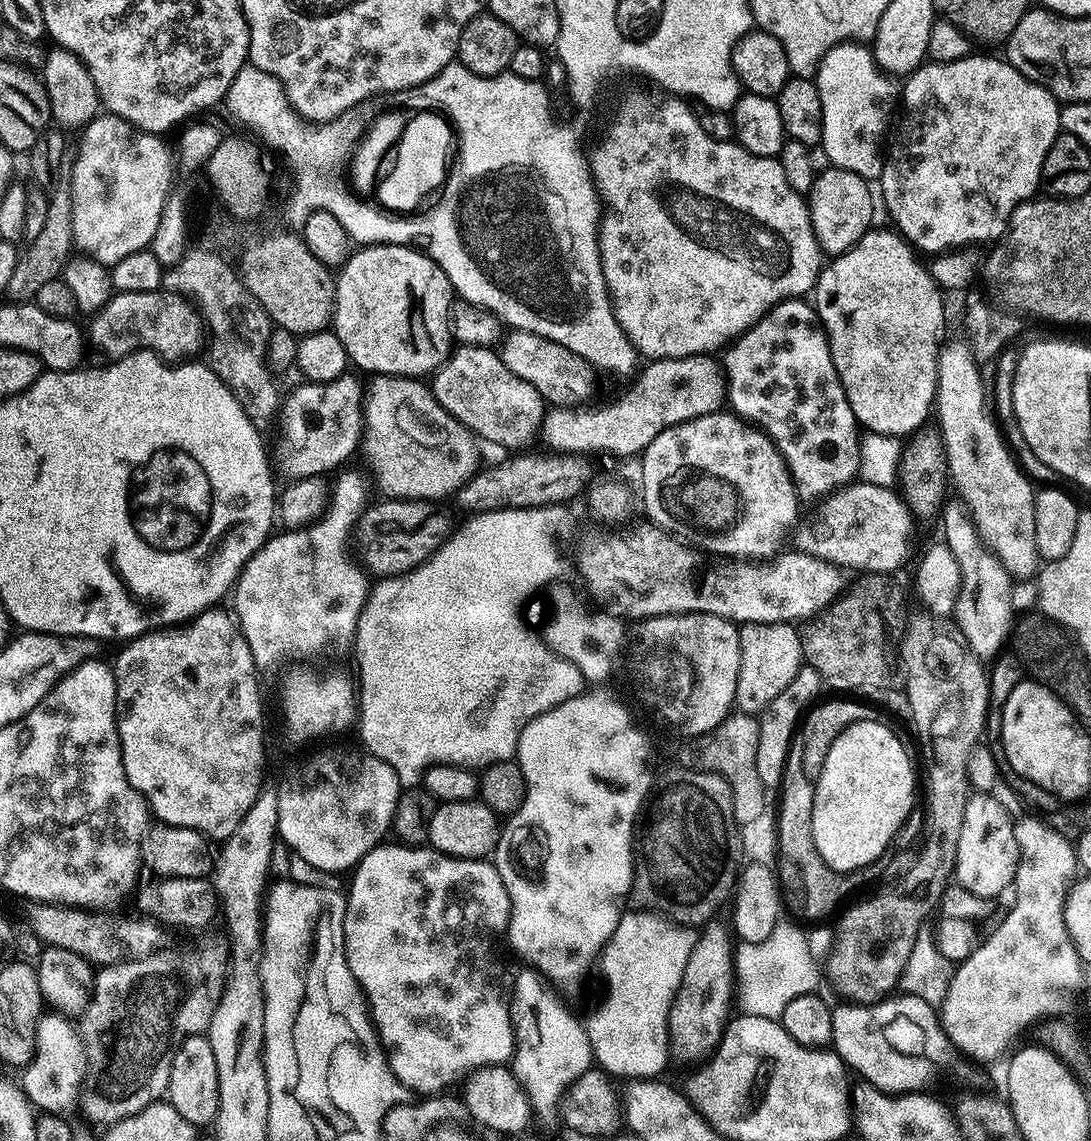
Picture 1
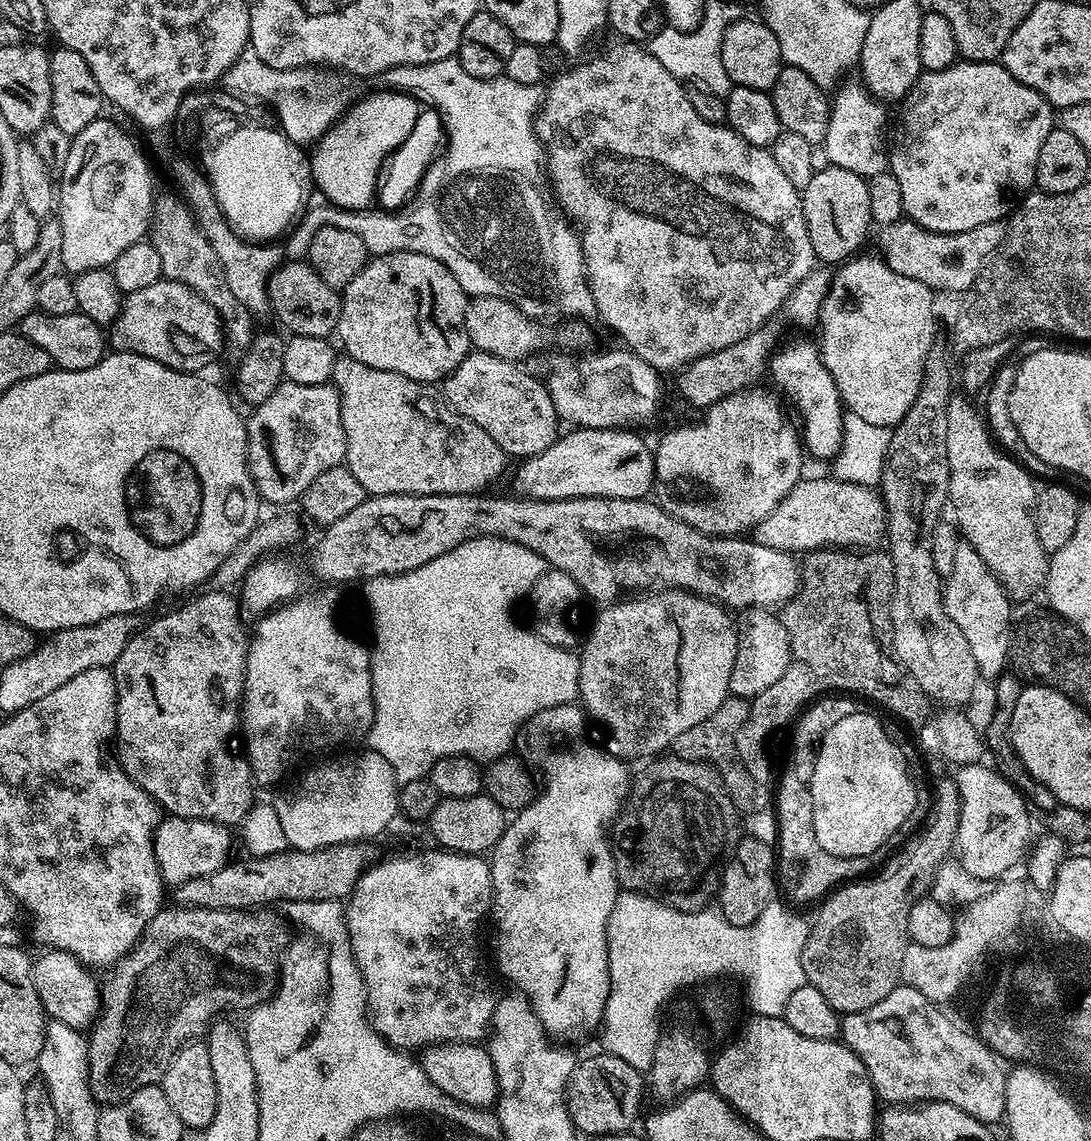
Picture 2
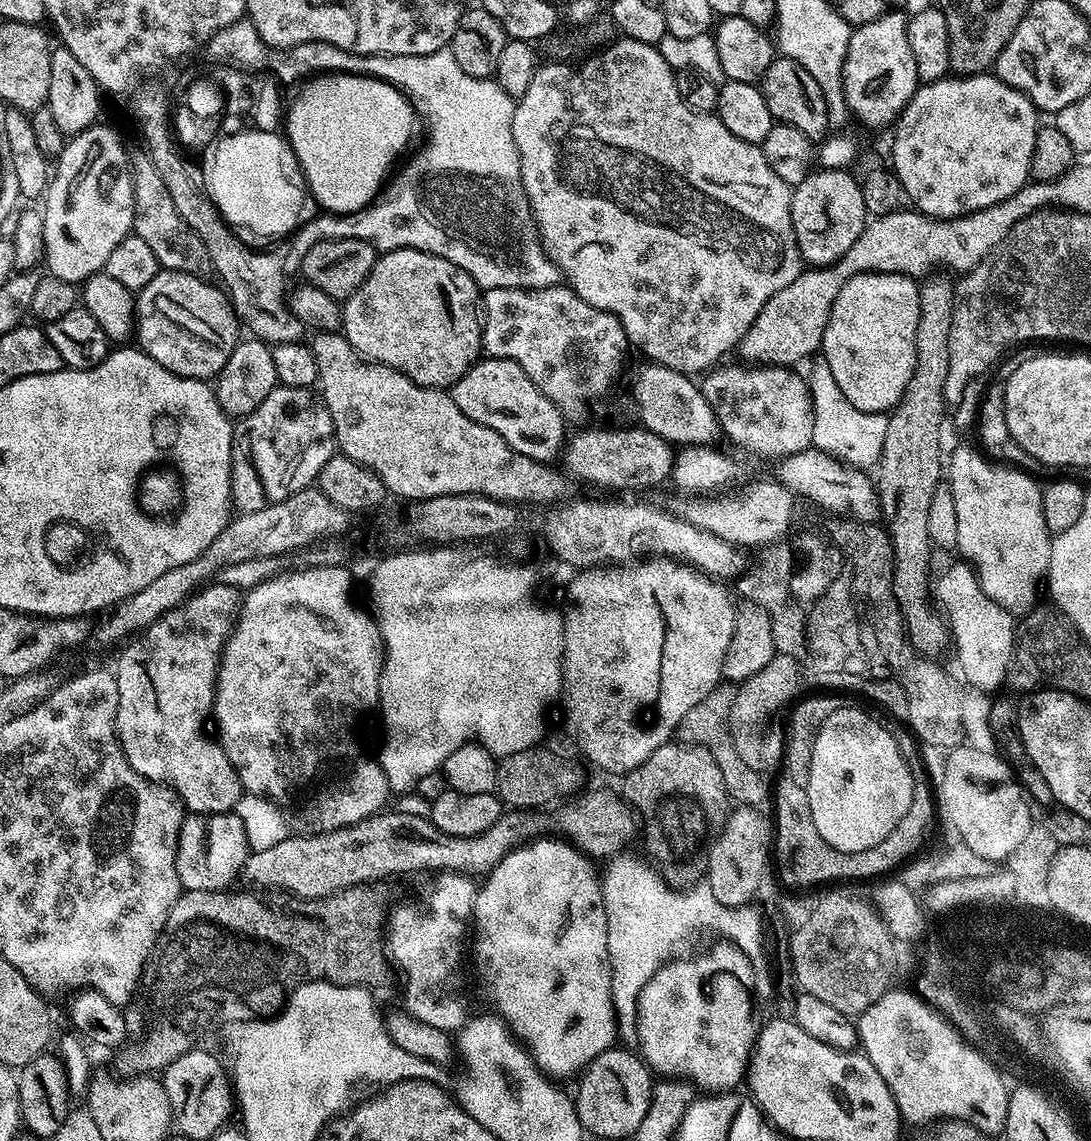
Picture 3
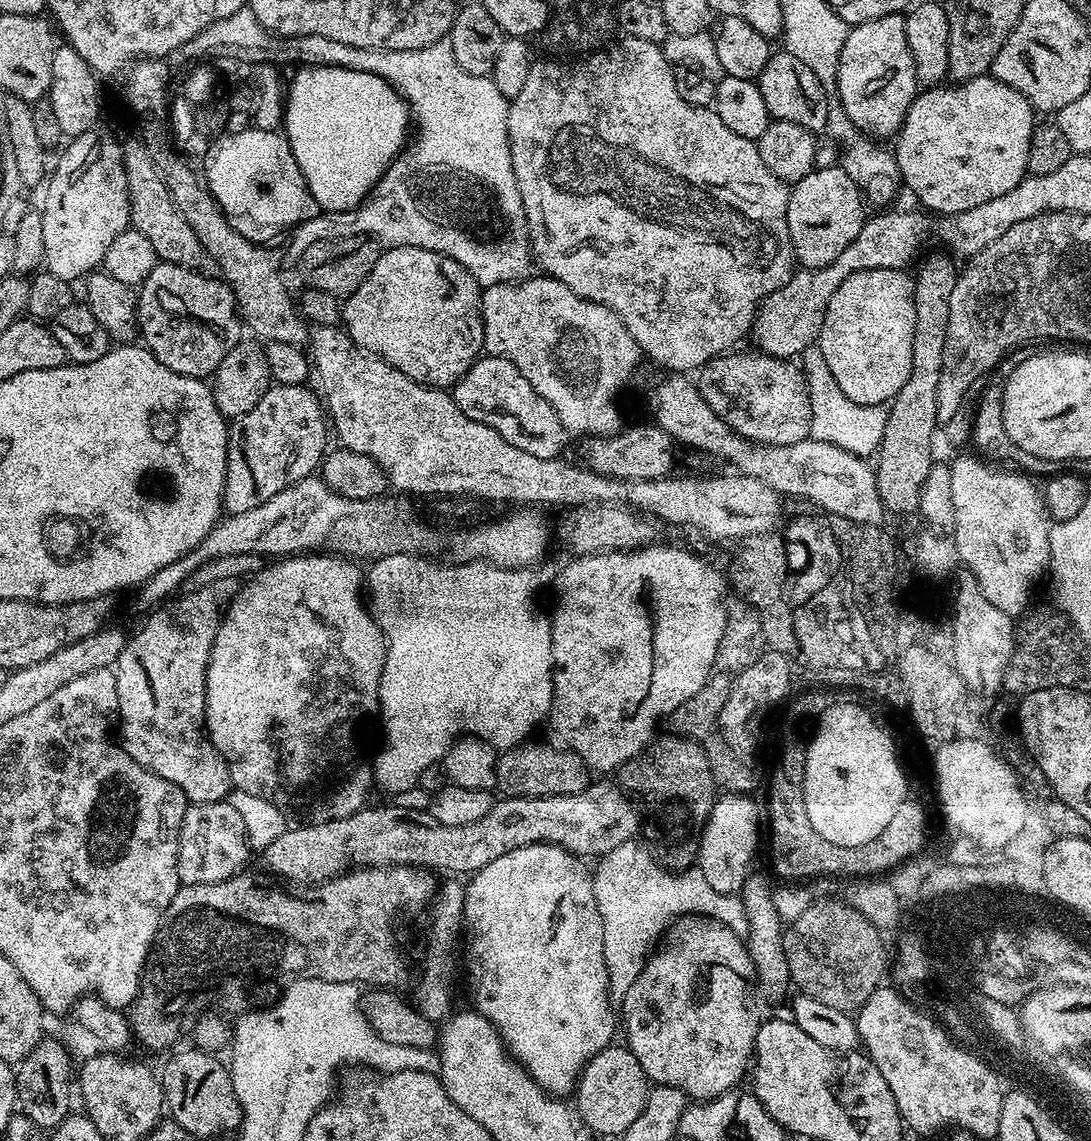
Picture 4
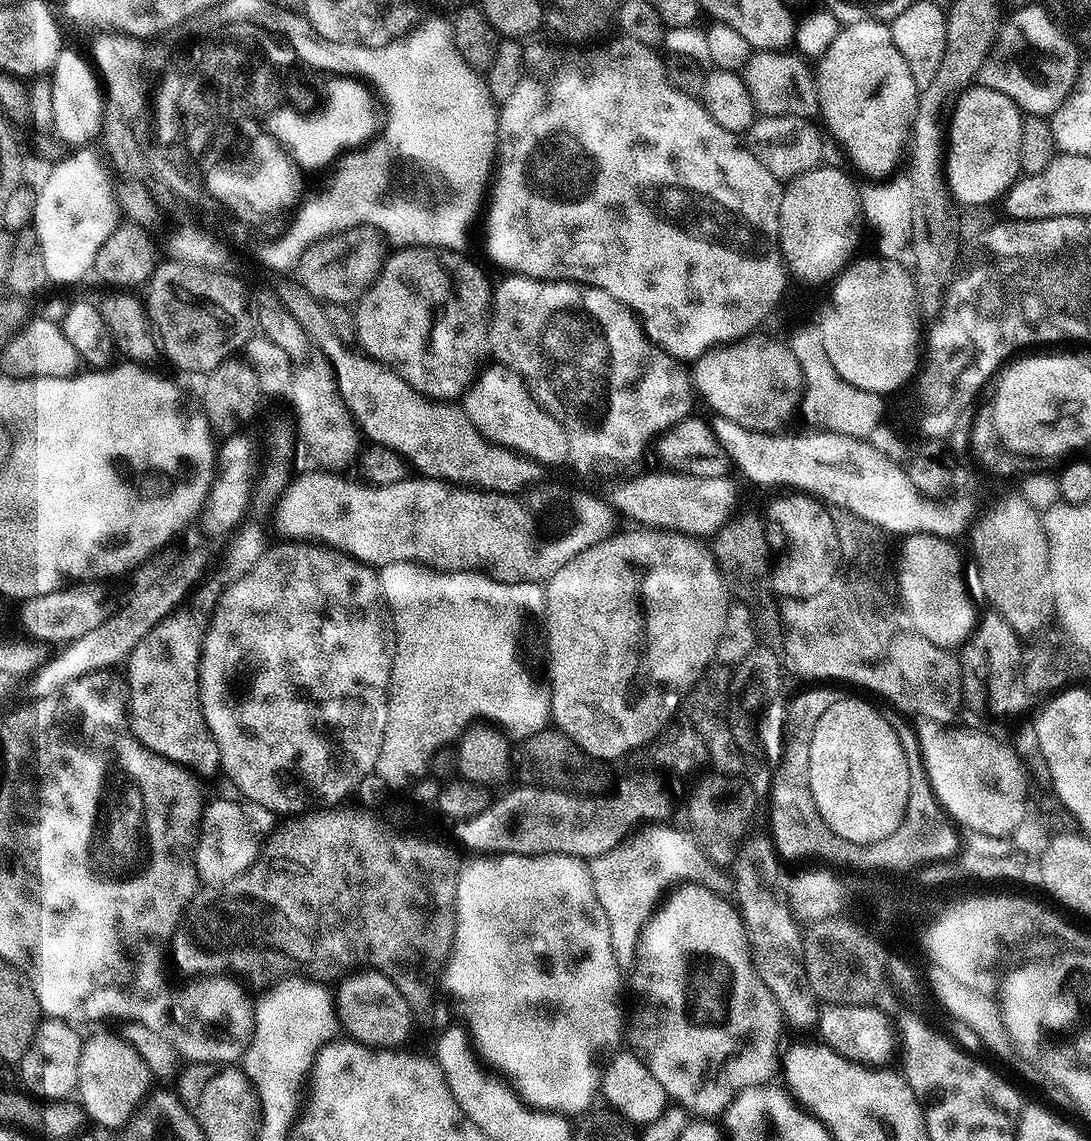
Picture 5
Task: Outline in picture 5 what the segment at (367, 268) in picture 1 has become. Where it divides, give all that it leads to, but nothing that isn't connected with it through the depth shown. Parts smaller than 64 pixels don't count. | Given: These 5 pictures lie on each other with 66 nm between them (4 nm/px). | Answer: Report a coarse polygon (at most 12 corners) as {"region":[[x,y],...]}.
{"region":[[401,247],[354,305],[355,343],[434,400],[489,355],[493,289]]}

